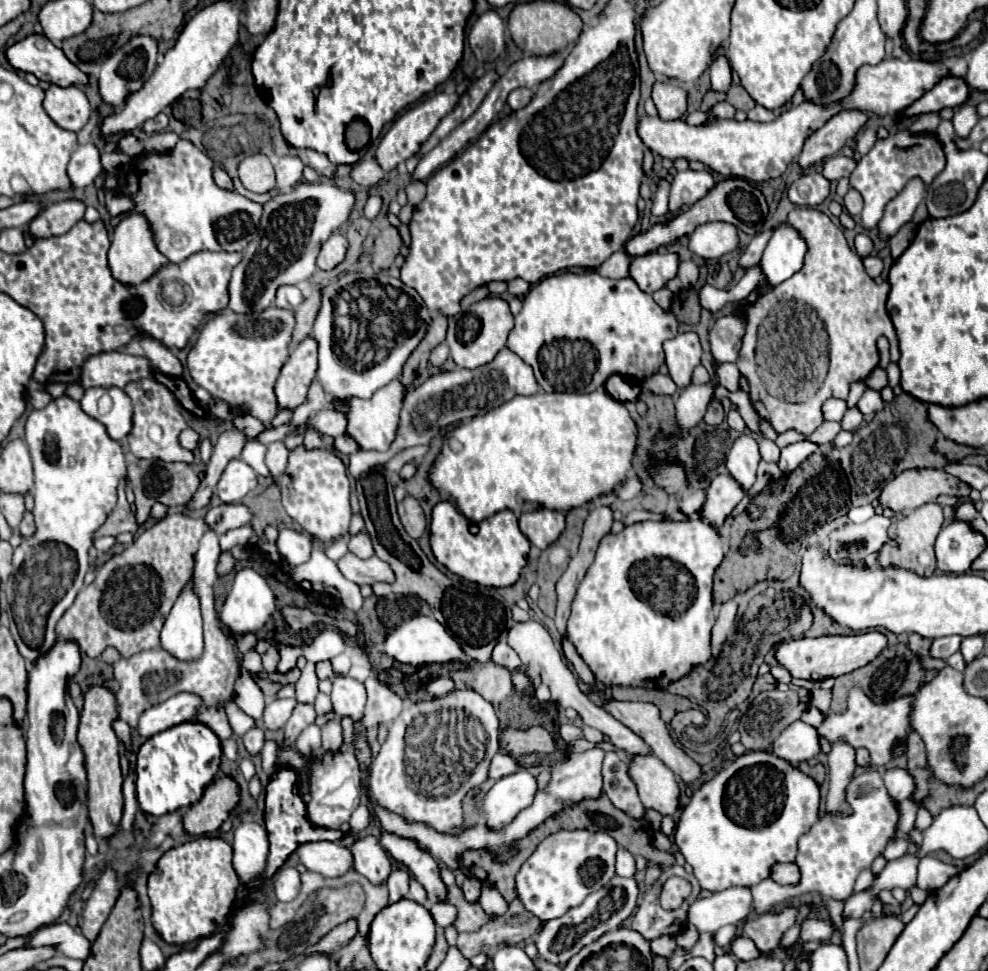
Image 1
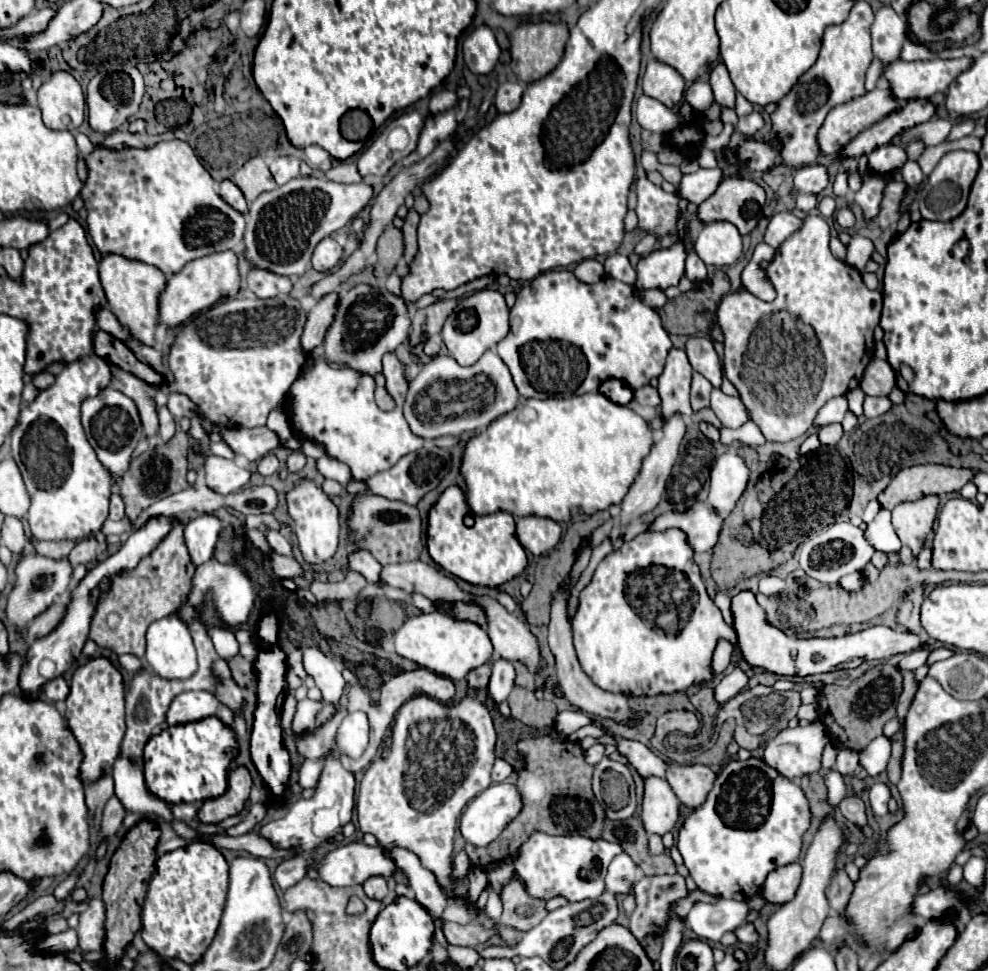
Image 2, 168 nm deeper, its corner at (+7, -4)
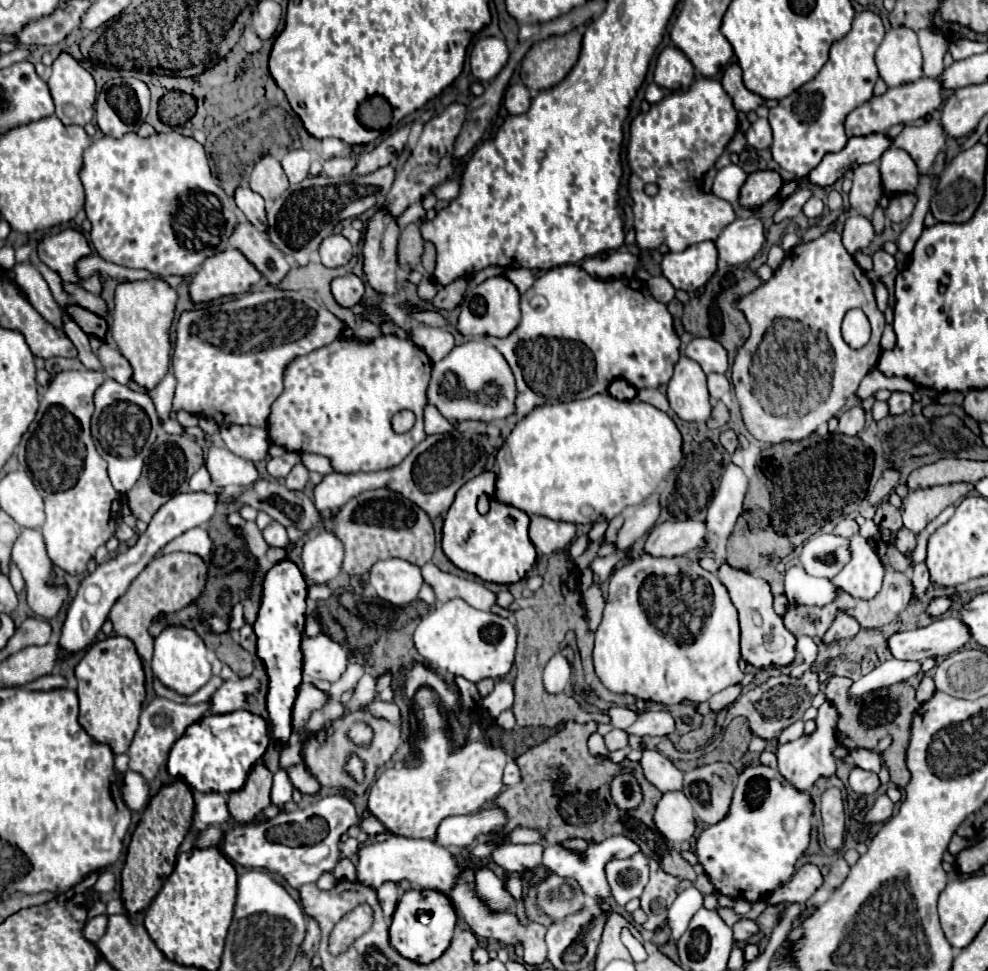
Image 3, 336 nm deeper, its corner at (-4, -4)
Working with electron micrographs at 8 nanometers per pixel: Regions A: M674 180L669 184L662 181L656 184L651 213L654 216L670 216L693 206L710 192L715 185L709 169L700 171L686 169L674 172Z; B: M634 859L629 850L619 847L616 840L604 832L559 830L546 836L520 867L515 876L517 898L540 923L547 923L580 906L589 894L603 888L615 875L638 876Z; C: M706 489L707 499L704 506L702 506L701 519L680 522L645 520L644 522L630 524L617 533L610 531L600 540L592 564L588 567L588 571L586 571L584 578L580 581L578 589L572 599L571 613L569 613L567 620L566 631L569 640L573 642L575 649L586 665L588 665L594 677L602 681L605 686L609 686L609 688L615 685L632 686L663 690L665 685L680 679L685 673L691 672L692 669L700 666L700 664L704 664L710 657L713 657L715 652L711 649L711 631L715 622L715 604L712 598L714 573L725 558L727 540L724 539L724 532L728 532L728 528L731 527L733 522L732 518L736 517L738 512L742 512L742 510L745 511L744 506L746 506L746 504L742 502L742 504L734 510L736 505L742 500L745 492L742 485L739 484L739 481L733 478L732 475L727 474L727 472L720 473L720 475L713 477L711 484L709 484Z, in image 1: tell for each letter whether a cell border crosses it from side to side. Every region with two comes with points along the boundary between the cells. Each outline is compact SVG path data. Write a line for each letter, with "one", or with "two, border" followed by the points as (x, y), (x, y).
A: two, border (670, 184), (668, 190), (668, 212), (670, 214)
B: two, border (618, 846), (614, 856), (614, 871), (616, 874)
C: two, border (733, 509), (717, 526), (700, 519)

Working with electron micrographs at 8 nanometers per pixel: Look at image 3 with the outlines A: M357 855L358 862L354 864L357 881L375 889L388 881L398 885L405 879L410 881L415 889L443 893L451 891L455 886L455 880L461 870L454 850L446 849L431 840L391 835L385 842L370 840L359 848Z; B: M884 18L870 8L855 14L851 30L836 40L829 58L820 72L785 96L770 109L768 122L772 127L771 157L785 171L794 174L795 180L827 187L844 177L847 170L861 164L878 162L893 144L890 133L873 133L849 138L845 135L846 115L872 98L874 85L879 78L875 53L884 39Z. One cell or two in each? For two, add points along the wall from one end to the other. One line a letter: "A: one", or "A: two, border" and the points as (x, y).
A: one
B: two, border (849, 139), (838, 151), (828, 153), (809, 172), (804, 179), (805, 181)

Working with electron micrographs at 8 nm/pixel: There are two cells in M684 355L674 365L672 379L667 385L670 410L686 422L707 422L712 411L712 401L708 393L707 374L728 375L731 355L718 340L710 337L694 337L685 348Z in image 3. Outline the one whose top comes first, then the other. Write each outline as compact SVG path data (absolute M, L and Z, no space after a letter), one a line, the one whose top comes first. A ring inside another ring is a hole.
M694 337L685 349L684 355L700 364L700 368L706 374L729 374L731 355L718 340L710 337Z
M681 355L667 385L670 410L686 422L707 422L712 411L707 374L692 358Z

